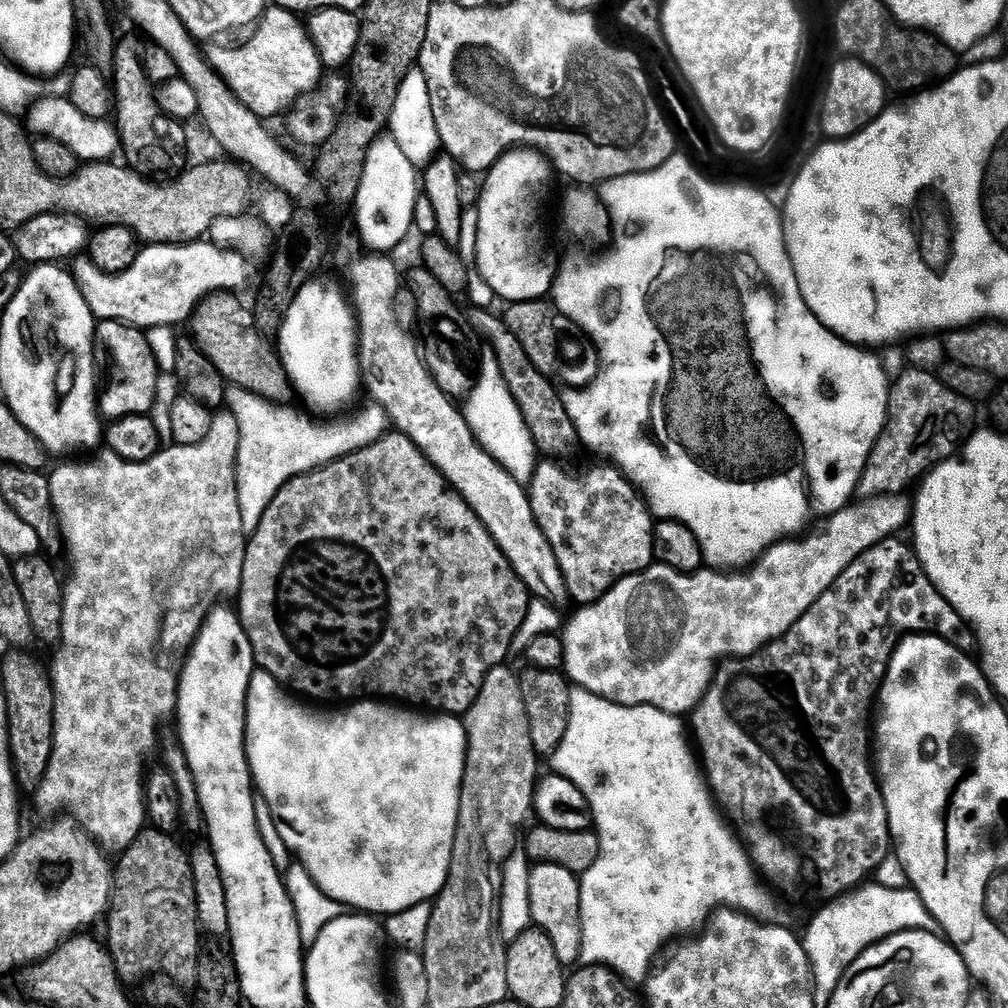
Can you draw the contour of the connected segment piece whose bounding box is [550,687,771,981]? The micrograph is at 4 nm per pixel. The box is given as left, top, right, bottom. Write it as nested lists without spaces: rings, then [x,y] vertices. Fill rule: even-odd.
[[[573,687],[569,698],[568,716],[568,727],[571,728],[572,732],[566,730],[556,751],[550,756],[550,761],[556,767],[553,769],[559,775],[567,778],[571,784],[576,784],[578,790],[582,790],[592,814],[595,831],[600,838],[600,853],[594,866],[590,866],[590,870],[586,870],[579,877],[580,925],[584,931],[580,959],[588,966],[603,964],[617,973],[623,974],[629,981],[643,978],[648,963],[659,954],[660,947],[671,936],[680,936],[683,932],[698,927],[704,919],[705,923],[717,910],[735,910],[753,918],[768,918],[771,914],[769,899],[766,898],[766,893],[761,892],[760,888],[757,887],[748,860],[745,860],[744,854],[740,851],[740,847],[737,847],[735,840],[732,840],[732,836],[725,831],[728,824],[722,812],[720,814],[719,810],[716,809],[717,801],[714,799],[713,793],[706,792],[705,773],[703,776],[699,766],[696,765],[696,756],[692,753],[691,746],[688,745],[688,736],[684,733],[684,724],[680,720],[683,719],[679,715],[663,712],[654,706],[616,704],[613,700],[605,700],[602,696],[595,696],[593,692],[588,692],[585,688]],[[596,740],[604,740],[604,752],[596,752],[596,748],[600,748],[600,744],[596,744]]]

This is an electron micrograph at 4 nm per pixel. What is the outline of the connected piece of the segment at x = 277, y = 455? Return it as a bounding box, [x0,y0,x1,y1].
[225,385,390,534]

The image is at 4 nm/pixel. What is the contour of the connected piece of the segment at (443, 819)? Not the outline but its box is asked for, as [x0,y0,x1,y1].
[246,670,468,914]

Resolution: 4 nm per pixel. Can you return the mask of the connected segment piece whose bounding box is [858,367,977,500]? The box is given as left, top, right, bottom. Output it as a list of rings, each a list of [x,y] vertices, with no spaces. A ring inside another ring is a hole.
[[[909,367],[891,385],[888,394],[888,418],[884,432],[877,440],[864,472],[860,476],[858,492],[863,499],[872,500],[876,496],[899,496],[907,493],[907,488],[921,478],[927,477],[932,469],[946,460],[951,460],[969,443],[972,427],[976,424],[977,409],[966,398],[954,394],[939,375]]]

